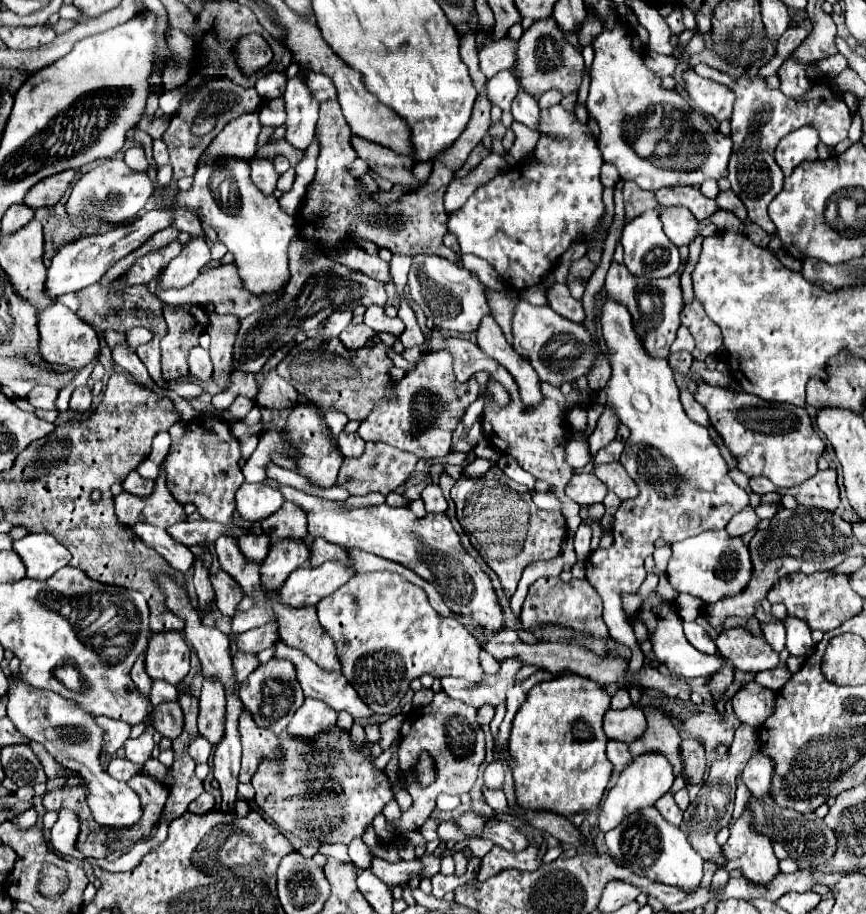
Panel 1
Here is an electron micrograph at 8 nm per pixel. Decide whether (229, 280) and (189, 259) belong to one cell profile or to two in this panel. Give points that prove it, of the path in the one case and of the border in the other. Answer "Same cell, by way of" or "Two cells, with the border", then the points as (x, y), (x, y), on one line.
Two cells, with the border (159, 280), (159, 285), (163, 289), (186, 287), (197, 278), (197, 275), (202, 273), (202, 270), (211, 264)

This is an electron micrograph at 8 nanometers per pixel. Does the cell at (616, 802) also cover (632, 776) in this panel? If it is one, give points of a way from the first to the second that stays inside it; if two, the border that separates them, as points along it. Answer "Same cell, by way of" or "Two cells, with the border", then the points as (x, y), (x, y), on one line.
Same cell, by way of (623, 799)

